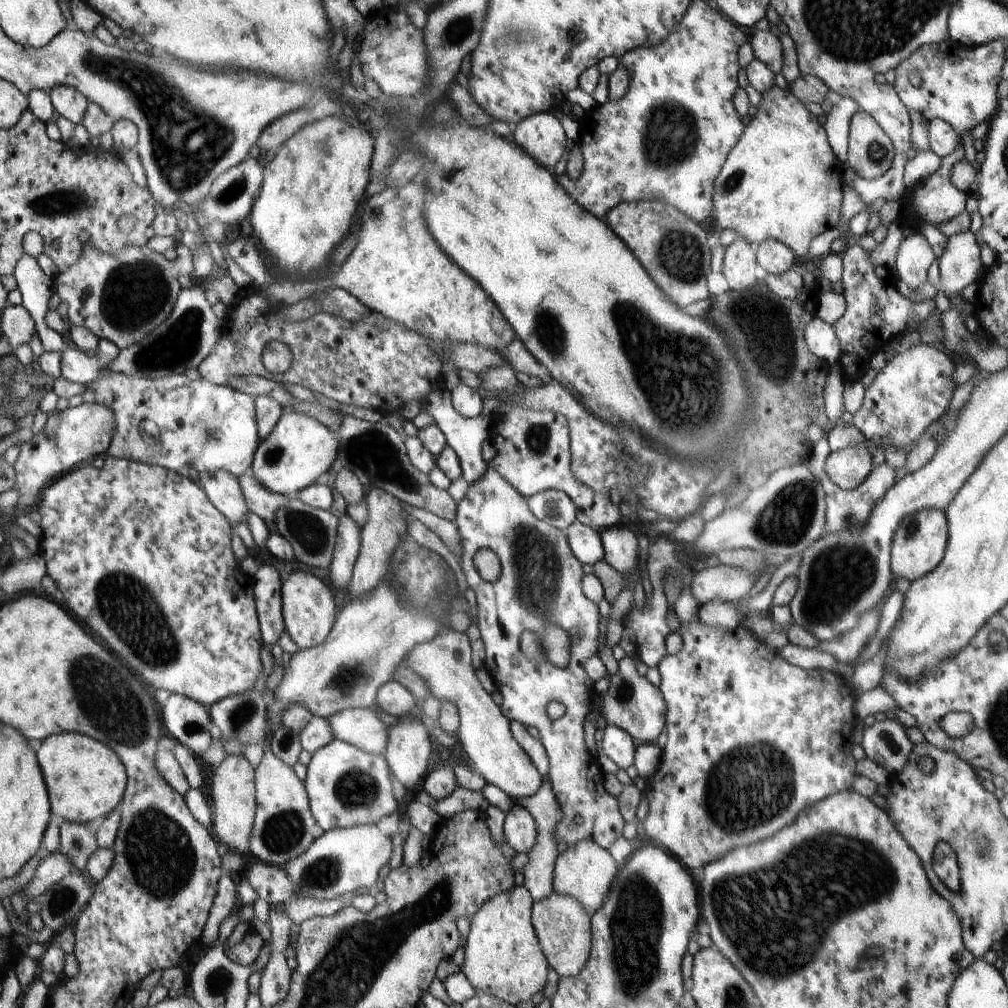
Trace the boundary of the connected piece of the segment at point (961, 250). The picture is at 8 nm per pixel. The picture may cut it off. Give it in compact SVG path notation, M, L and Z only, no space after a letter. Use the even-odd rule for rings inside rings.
M970 230L960 232L958 235L948 237L948 244L944 254L938 259L940 265L940 282L938 290L942 291L946 298L958 296L961 291L969 284L978 283L978 272L982 268L981 262L981 241L978 236L975 236Z

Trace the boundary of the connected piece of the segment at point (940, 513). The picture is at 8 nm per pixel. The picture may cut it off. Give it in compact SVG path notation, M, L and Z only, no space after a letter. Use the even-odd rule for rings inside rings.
M924 508L908 514L898 524L891 545L891 570L896 578L906 578L915 582L936 569L942 562L948 541L948 522L944 510Z

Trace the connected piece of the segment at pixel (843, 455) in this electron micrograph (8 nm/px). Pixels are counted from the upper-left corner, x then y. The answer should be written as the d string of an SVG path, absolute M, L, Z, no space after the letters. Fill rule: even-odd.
M850 446L845 450L832 451L826 456L826 476L830 478L830 482L834 482L836 486L844 490L853 490L858 488L868 474L872 472L872 447L869 450L862 448L862 446Z

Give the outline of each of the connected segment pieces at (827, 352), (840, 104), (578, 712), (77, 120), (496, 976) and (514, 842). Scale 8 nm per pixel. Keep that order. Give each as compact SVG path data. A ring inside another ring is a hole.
M817 317L804 326L804 341L811 354L829 366L839 365L842 350L834 330Z
M835 98L834 106L826 115L826 130L828 142L840 162L846 161L847 139L849 136L849 125L852 116L861 111L860 106L852 98Z
M486 468L486 472L469 486L465 499L456 504L457 527L464 554L460 562L469 588L474 591L478 602L478 628L480 638L486 646L486 658L484 669L488 672L497 687L497 694L501 701L500 710L508 722L514 721L523 724L525 727L534 727L540 731L540 743L546 749L550 759L550 782L556 796L556 802L564 814L562 821L556 826L554 838L556 844L574 846L582 840L592 840L598 846L608 849L618 838L623 837L623 830L626 826L617 798L612 796L604 788L605 774L602 772L596 759L586 750L584 744L584 724L588 715L588 706L592 700L594 684L586 676L584 662L597 654L597 644L600 629L599 607L591 602L582 592L582 564L574 557L568 544L565 533L558 528L538 520L526 504L526 497L516 492L510 482L506 482L496 470ZM478 550L492 550L500 560L500 578L496 582L486 582L476 572L472 559ZM546 624L556 624L564 628L571 637L570 651L572 652L570 662L566 668L558 668L548 662L543 654L538 660L528 660L520 650L520 634L532 632L539 636L544 632ZM550 702L560 702L566 707L566 714L558 720L551 720L547 714L547 706ZM574 816L580 816L581 822L573 822Z
M58 86L48 93L53 108L60 116L75 125L81 124L86 114L88 100L70 86Z
M515 887L490 898L470 918L470 934L465 938L461 972L474 989L484 990L512 1006L529 1001L546 986L549 965L542 954L532 925L535 901L524 887Z
M516 805L507 813L506 840L516 853L527 854L536 844L536 824L524 807Z

